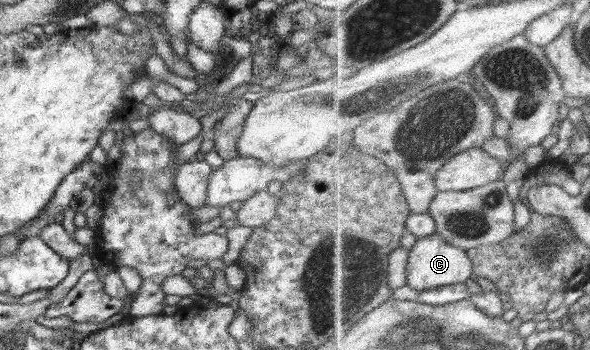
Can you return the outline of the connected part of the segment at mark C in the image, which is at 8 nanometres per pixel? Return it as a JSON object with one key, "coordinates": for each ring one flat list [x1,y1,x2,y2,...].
{"coordinates":[[436,232,418,239,411,249,408,272,408,285,419,292,424,292,434,287,468,282,474,276,475,264,469,251,450,243,448,239]]}

